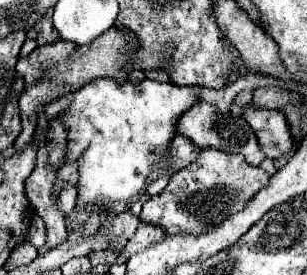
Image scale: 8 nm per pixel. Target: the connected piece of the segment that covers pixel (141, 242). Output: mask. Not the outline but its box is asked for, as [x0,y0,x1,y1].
[124,223,164,253]

